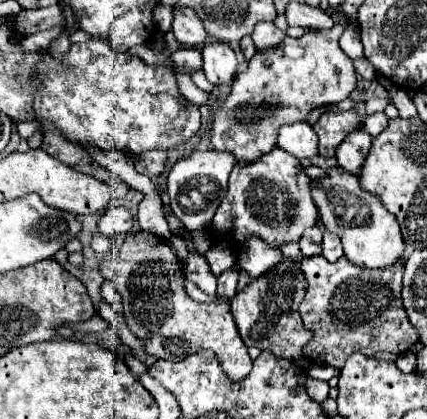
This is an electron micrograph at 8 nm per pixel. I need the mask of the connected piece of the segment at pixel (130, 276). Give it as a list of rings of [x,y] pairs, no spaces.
[[[144,230],[128,234],[122,246],[102,262],[100,272],[106,280],[114,282],[122,296],[126,324],[146,342],[148,354],[158,360],[178,362],[202,348],[210,348],[232,380],[238,382],[250,372],[252,360],[230,314],[230,298],[218,298],[208,304],[192,300],[186,294],[184,274],[178,268],[178,258],[168,240]]]

